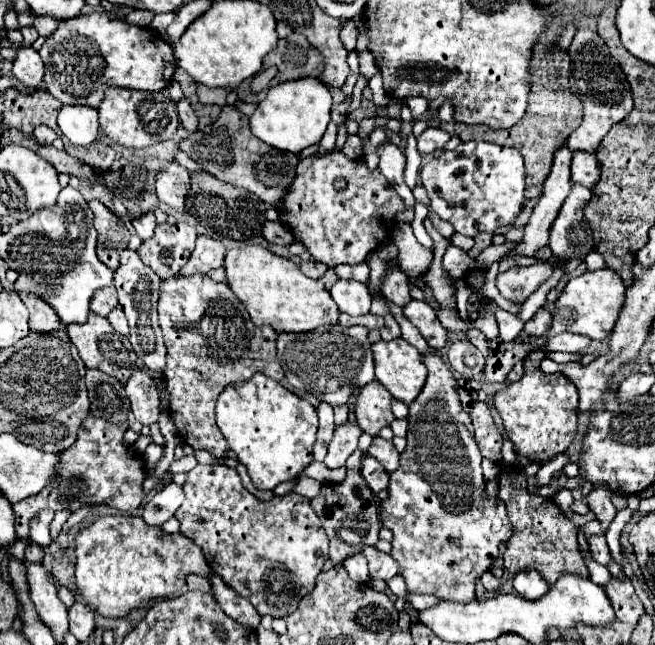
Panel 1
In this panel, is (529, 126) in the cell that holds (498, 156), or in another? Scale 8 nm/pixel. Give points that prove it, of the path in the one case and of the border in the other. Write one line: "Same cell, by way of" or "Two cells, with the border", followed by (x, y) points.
Two cells, with the border (463, 142), (485, 141), (488, 143), (495, 143), (496, 145), (502, 147), (515, 147), (524, 158), (524, 165), (526, 170), (524, 202)

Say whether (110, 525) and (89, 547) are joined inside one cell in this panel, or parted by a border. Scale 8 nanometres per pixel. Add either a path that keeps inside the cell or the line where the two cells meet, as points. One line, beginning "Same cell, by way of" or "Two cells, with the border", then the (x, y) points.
Same cell, by way of (95, 531)

